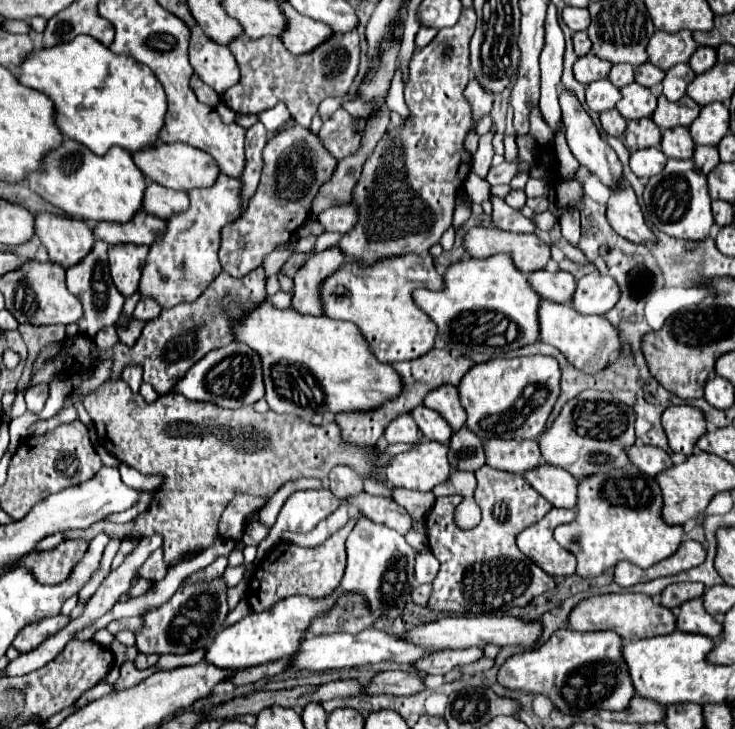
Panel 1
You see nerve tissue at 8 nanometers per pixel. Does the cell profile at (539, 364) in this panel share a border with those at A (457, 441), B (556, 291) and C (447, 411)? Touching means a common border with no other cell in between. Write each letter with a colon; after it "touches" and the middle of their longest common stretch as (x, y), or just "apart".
A: touches (473, 432)
B: apart
C: touches (461, 405)

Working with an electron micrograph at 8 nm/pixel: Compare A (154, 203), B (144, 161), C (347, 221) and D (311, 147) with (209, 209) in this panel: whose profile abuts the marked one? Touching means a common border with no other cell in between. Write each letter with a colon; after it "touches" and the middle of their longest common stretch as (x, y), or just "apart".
A: touches (183, 210)
B: touches (204, 187)
C: apart
D: touches (219, 239)

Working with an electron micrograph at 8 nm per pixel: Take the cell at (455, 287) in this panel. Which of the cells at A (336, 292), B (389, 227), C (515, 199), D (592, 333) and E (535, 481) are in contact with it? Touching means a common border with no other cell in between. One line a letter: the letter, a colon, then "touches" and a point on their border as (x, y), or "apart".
A: touches (422, 309)
B: apart
C: apart
D: touches (537, 319)
E: apart

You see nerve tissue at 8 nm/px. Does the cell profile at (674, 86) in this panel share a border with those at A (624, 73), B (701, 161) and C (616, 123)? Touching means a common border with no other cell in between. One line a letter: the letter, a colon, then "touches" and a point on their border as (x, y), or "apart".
A: apart
B: apart
C: apart

